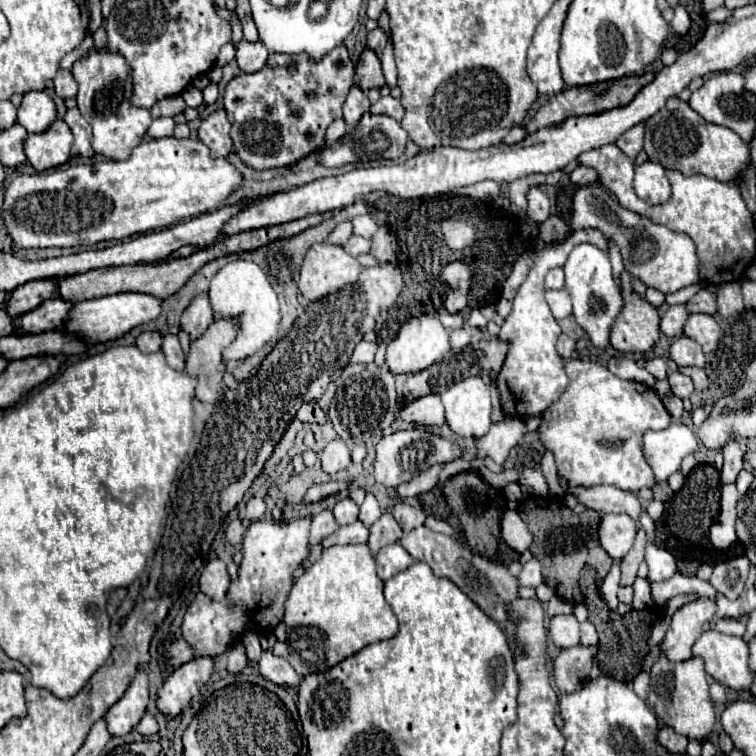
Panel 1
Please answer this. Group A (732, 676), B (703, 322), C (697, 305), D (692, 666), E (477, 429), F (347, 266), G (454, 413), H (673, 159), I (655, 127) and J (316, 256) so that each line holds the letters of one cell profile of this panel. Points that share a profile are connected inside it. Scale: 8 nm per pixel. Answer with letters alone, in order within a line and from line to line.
A
B
C
D
E G
F J
H I

